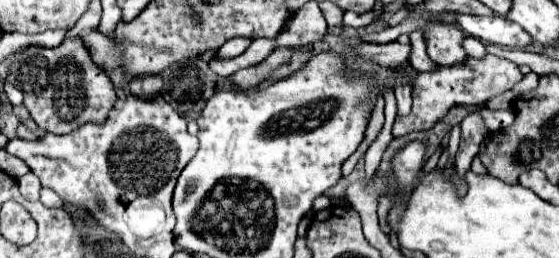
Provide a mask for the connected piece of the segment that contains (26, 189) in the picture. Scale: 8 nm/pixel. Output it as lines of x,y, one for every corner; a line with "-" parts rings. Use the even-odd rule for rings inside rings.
27,173
23,177
17,179
19,181
19,191
25,199
39,199
39,191
41,191
41,183
37,179
35,173

